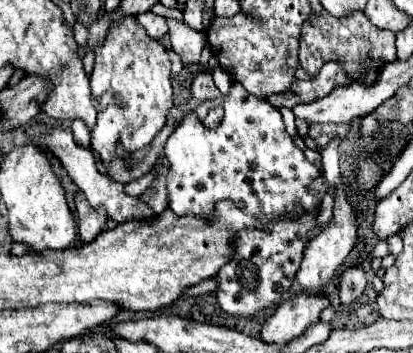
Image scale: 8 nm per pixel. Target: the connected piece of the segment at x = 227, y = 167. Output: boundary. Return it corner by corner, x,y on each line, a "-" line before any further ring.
232,82
230,92
224,100
224,118
218,128
208,130
194,112
186,114
176,130
170,134
166,148
166,160
170,164
168,170
168,200
170,208
178,216
198,216
204,220
214,220
214,204
220,200
232,200
240,210
250,214
282,214
292,210
296,202
302,206
314,206
318,198
308,194
308,182
320,176
320,170
310,164
302,150
298,150
288,136
280,112
266,100
260,100
246,92
242,86

